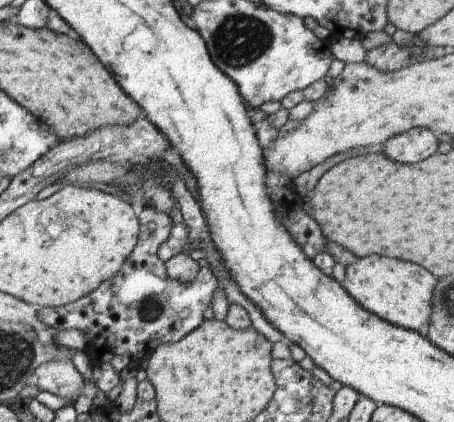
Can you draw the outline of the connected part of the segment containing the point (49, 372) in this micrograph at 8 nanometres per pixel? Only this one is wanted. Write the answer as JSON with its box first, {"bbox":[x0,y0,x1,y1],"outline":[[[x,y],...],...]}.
{"bbox":[26,357,84,400],"outline":[[[57,357],[36,368],[26,385],[77,400],[83,392],[84,378],[70,359]]]}

